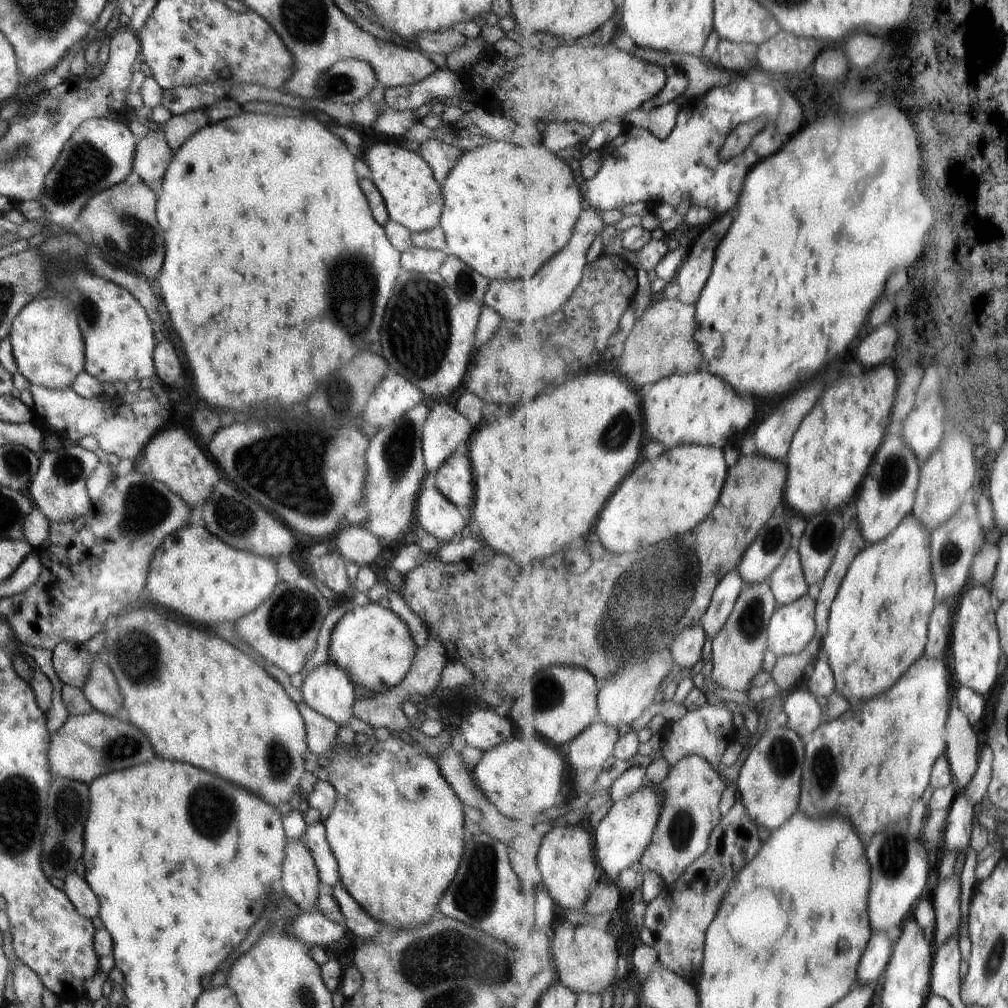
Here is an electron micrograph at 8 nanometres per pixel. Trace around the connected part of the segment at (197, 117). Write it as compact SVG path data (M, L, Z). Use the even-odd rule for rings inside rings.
M194 110L181 115L172 115L165 122L163 133L173 154L176 154L188 138L200 132L208 124L207 111Z

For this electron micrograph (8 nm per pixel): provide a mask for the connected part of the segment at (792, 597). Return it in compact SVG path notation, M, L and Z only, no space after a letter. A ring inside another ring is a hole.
M798 543L792 547L786 560L782 562L782 566L772 576L771 587L780 606L794 604L794 602L808 596L809 584Z

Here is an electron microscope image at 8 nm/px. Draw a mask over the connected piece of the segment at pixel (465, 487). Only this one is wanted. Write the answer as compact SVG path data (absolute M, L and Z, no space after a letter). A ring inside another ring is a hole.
M460 451L448 456L433 475L435 487L456 508L469 508L473 504L472 468L466 456L460 456Z

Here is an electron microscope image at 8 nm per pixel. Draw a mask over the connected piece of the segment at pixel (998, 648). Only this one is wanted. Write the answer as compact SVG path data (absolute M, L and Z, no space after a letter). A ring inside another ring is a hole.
M975 584L974 587L958 601L954 606L954 630L952 639L953 656L955 657L955 672L958 681L962 686L958 688L958 702L960 702L960 708L970 718L972 724L976 724L978 720L984 718L986 714L986 700L984 695L988 694L996 684L998 684L998 678L1002 678L1000 675L1000 660L1002 660L1003 643L1001 640L1001 634L998 632L998 610L1000 610L1002 602L996 598L991 586Z

